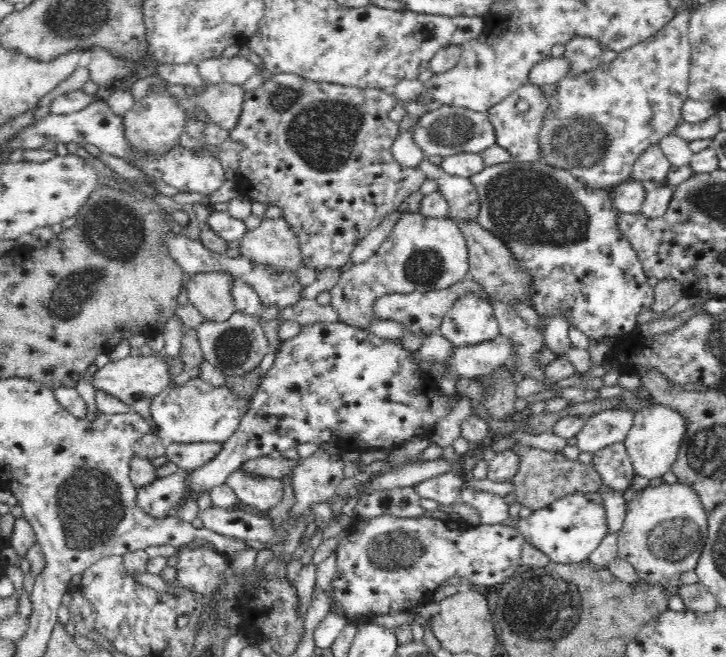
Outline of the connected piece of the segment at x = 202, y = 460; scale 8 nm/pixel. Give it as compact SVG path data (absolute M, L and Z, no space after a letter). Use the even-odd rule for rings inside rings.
M169 443L166 444L165 454L168 460L177 464L180 470L198 470L222 450L222 443Z

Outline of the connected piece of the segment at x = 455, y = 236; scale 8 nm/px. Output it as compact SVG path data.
M420 212L417 214L402 213L400 220L393 226L387 239L367 261L352 265L349 270L340 274L338 284L330 290L331 305L336 308L340 321L350 326L369 330L378 316L373 311L374 302L385 294L413 292L430 292L442 290L467 278L469 272L467 240L459 226L452 219L426 218Z

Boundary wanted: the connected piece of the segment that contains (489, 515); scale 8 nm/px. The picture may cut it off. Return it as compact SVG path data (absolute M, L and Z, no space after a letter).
M463 488L460 501L476 508L484 524L496 524L509 518L508 501L505 497L487 491L472 491Z

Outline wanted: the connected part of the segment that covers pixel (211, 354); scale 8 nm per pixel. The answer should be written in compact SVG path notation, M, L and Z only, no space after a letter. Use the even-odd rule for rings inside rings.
M239 310L224 322L203 322L196 330L204 359L225 376L242 376L260 366L269 351L268 339L263 329L263 321L258 316L250 316Z

